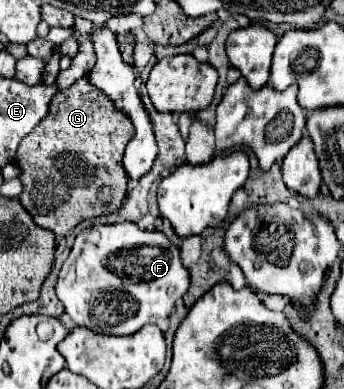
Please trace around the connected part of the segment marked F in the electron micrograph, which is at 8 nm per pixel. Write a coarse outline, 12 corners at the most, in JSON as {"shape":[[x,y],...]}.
{"shape":[[134,222],[76,236],[56,294],[76,326],[130,336],[190,272]]}

